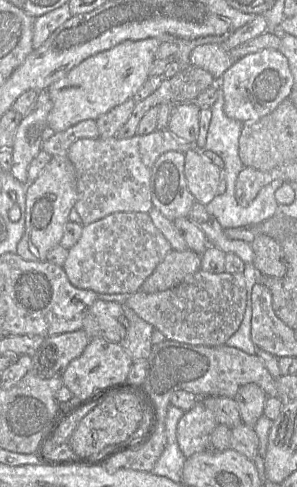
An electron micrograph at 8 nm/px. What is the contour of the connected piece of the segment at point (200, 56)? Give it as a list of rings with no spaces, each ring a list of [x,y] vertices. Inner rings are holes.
[[[209,43],[195,47],[190,56],[191,64],[208,71],[219,82],[224,72],[235,60],[230,51],[220,43]]]

